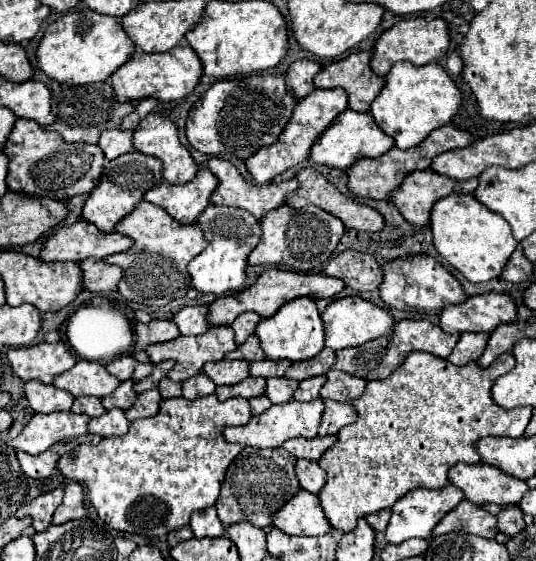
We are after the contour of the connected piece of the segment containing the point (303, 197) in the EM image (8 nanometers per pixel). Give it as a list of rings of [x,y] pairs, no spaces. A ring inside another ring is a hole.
[[[304,167],[304,169],[300,169],[300,171],[296,173],[296,181],[298,181],[298,189],[286,197],[286,203],[288,203],[290,207],[304,207],[304,205],[308,205],[308,203],[310,203],[310,205],[316,205],[316,207],[328,211],[330,215],[338,217],[348,229],[380,231],[380,229],[384,227],[384,219],[382,219],[382,215],[380,215],[376,209],[366,207],[366,205],[362,205],[362,203],[356,203],[354,199],[348,199],[346,195],[342,195],[342,193],[340,193],[332,183],[328,183],[328,181],[324,179],[324,175],[320,175],[314,167]]]

